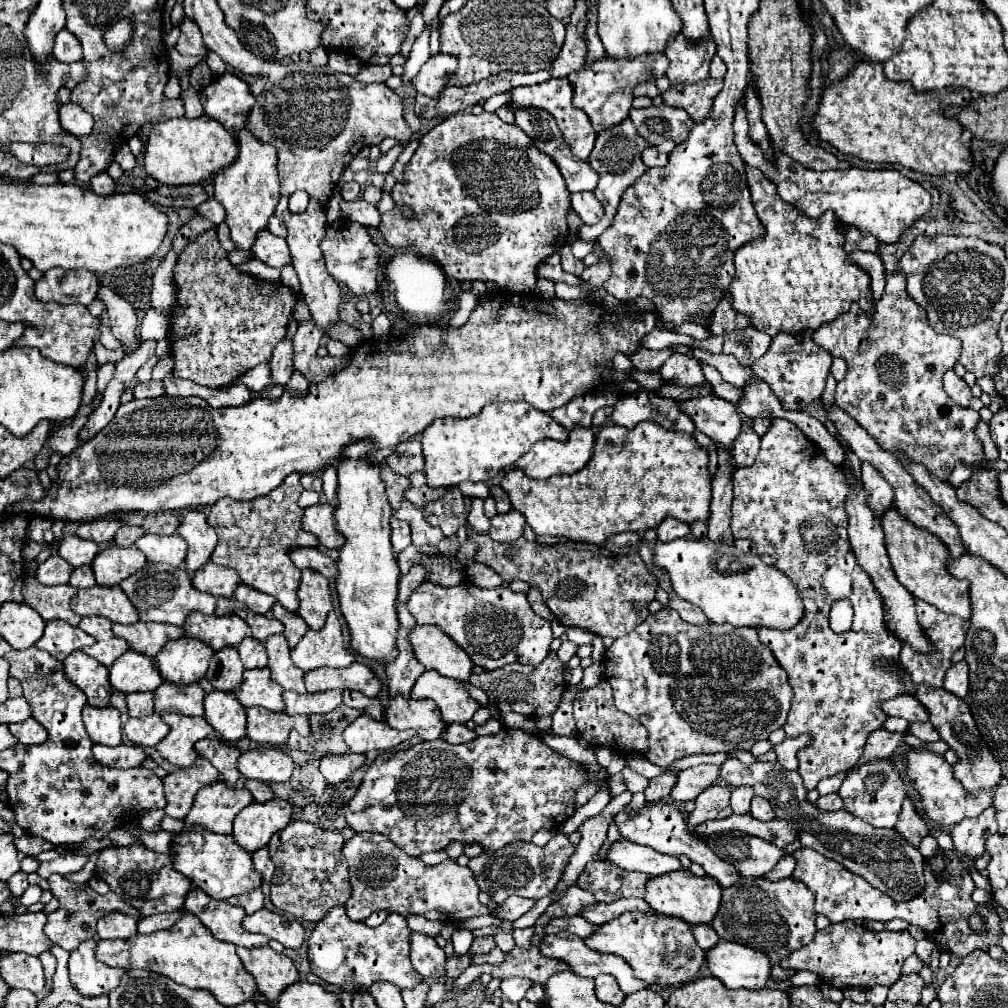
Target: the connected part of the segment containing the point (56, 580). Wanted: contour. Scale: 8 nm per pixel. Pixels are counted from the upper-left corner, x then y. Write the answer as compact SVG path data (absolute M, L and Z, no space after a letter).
M54 553L44 563L40 563L36 579L42 585L64 585L70 579L70 571L74 571L74 567L70 567L70 563L66 563L58 553Z

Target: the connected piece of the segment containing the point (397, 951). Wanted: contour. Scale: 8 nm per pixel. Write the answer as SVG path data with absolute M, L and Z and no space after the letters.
M334 907L314 927L308 939L310 967L320 979L350 993L354 993L354 989L368 989L374 981L390 981L400 989L414 987L422 981L422 975L412 969L408 957L410 933L412 931L406 923L406 917L402 915L390 913L382 925L372 929L360 921L352 921L344 907Z

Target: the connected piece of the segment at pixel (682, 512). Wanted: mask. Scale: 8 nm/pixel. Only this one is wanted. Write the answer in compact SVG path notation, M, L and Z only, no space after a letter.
M644 421L634 429L604 425L596 437L596 453L590 465L572 475L554 475L546 481L526 479L522 471L510 469L502 479L502 489L508 493L510 503L520 511L536 535L560 535L572 541L584 541L602 545L614 533L644 533L658 527L664 517L676 517L684 523L694 519L706 519L710 513L710 473L708 473L708 453L698 447L696 439L688 433L668 431L658 423Z

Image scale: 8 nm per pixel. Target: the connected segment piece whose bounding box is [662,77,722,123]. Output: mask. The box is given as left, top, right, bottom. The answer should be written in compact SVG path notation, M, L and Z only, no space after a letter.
M706 79L706 83L676 83L668 91L662 93L662 101L668 107L684 109L694 123L702 123L712 109L714 97L720 93L722 81L720 79Z

